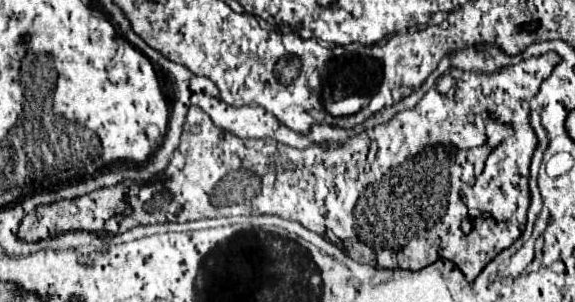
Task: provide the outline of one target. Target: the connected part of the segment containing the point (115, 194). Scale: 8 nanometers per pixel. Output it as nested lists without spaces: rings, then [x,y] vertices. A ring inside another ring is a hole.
[[[549,52],[539,58],[523,60],[493,76],[451,70],[453,78],[457,80],[457,86],[447,96],[441,96],[435,88],[431,88],[421,98],[417,108],[399,112],[391,122],[375,126],[373,132],[351,138],[339,148],[325,148],[313,144],[305,150],[295,150],[287,144],[277,144],[271,138],[237,138],[229,132],[221,134],[217,126],[209,126],[209,130],[205,130],[205,126],[197,122],[197,126],[193,126],[193,134],[185,134],[185,138],[181,138],[181,144],[165,170],[165,178],[163,174],[159,174],[155,182],[141,186],[139,196],[131,198],[127,194],[127,186],[117,186],[115,190],[101,188],[75,200],[61,200],[49,206],[39,206],[23,218],[19,226],[19,238],[23,242],[39,242],[73,230],[87,230],[97,234],[99,230],[103,230],[103,222],[113,216],[123,220],[119,222],[119,234],[123,234],[135,226],[161,222],[187,222],[237,214],[275,214],[285,220],[299,222],[307,230],[317,232],[321,236],[333,232],[333,236],[337,236],[343,242],[345,252],[361,264],[371,264],[379,268],[419,270],[427,264],[433,264],[439,258],[447,258],[463,270],[469,282],[473,282],[477,274],[501,250],[509,248],[525,230],[525,216],[529,208],[529,164],[533,150],[537,146],[535,132],[529,126],[529,100],[537,94],[541,82],[551,74],[557,62],[559,56]],[[483,114],[489,114],[495,122],[513,126],[513,136],[505,138],[497,148],[493,148],[483,164],[481,174],[475,174],[475,168],[467,162],[467,152],[487,142]],[[369,140],[375,140],[379,144],[377,158],[371,164],[367,162]],[[473,204],[481,210],[505,210],[505,222],[497,222],[495,218],[487,216],[481,218],[481,222],[475,222],[471,234],[465,234],[461,230],[461,222],[467,218],[467,210]],[[127,208],[131,208],[129,216],[125,214]]]

